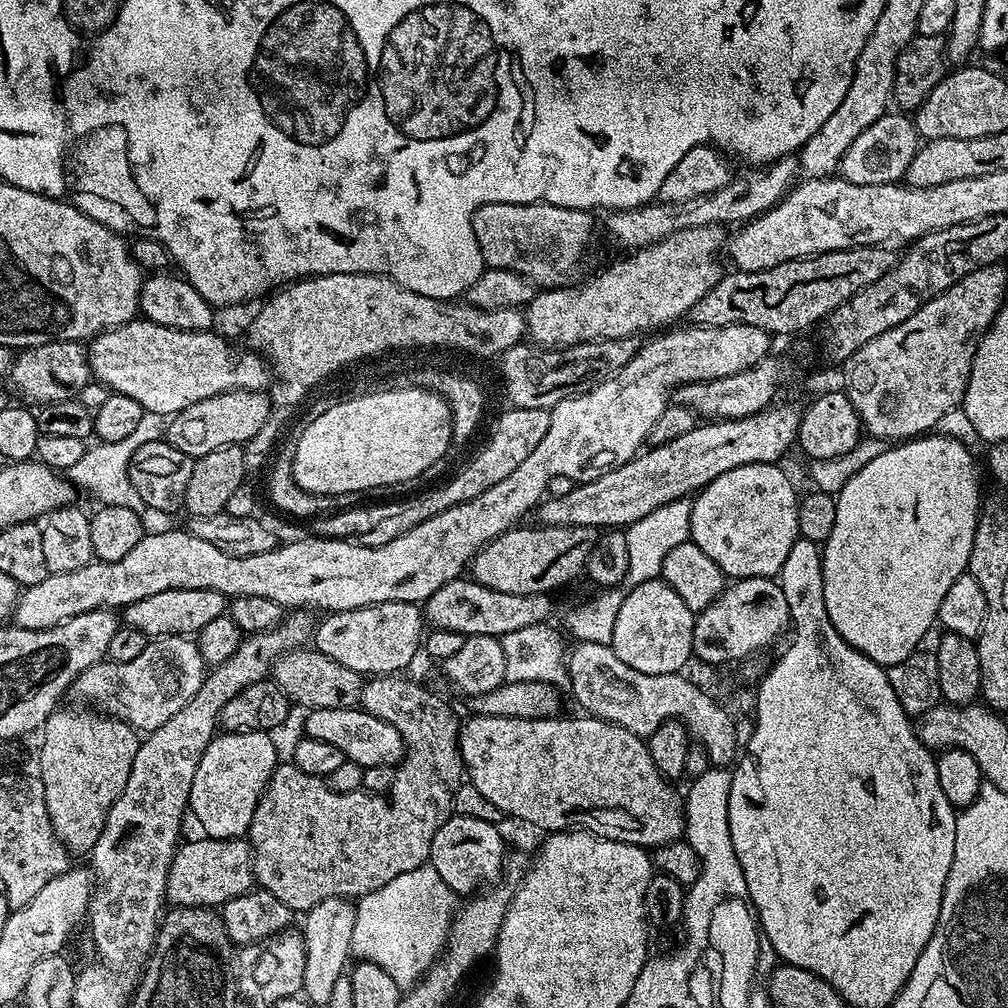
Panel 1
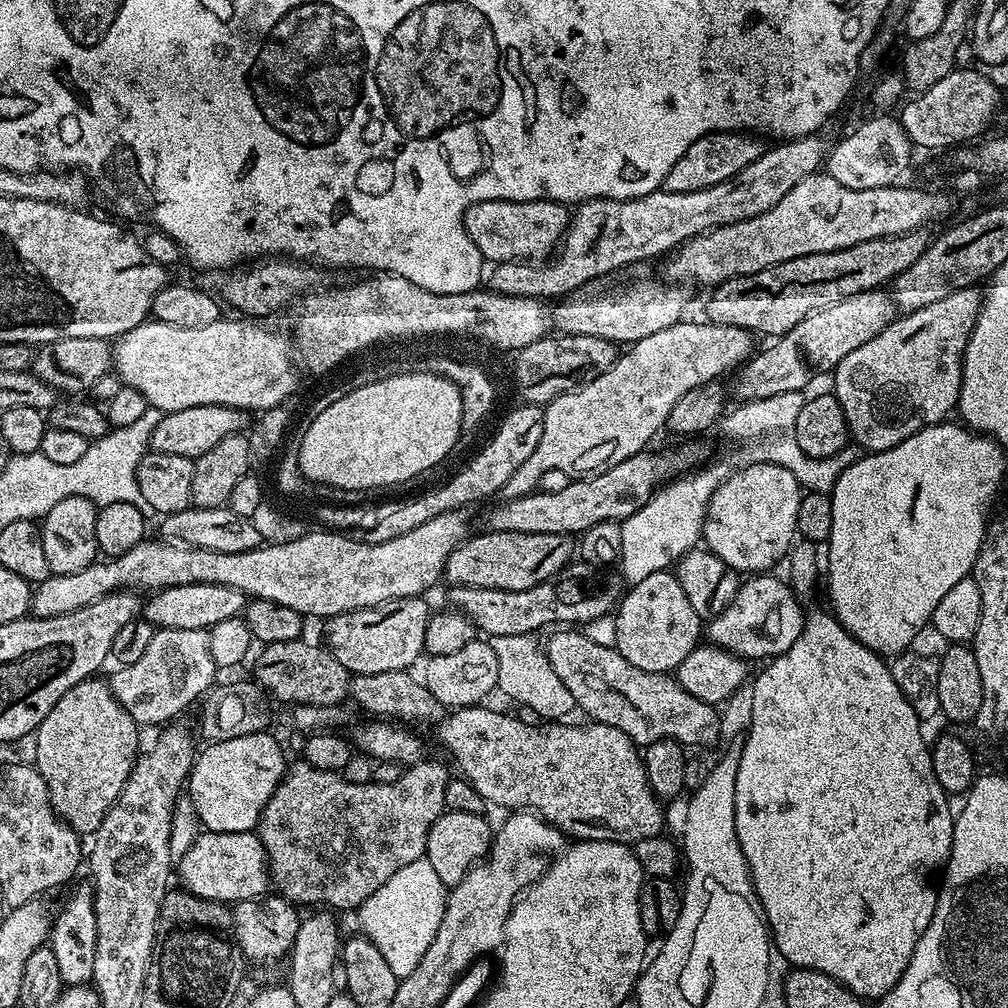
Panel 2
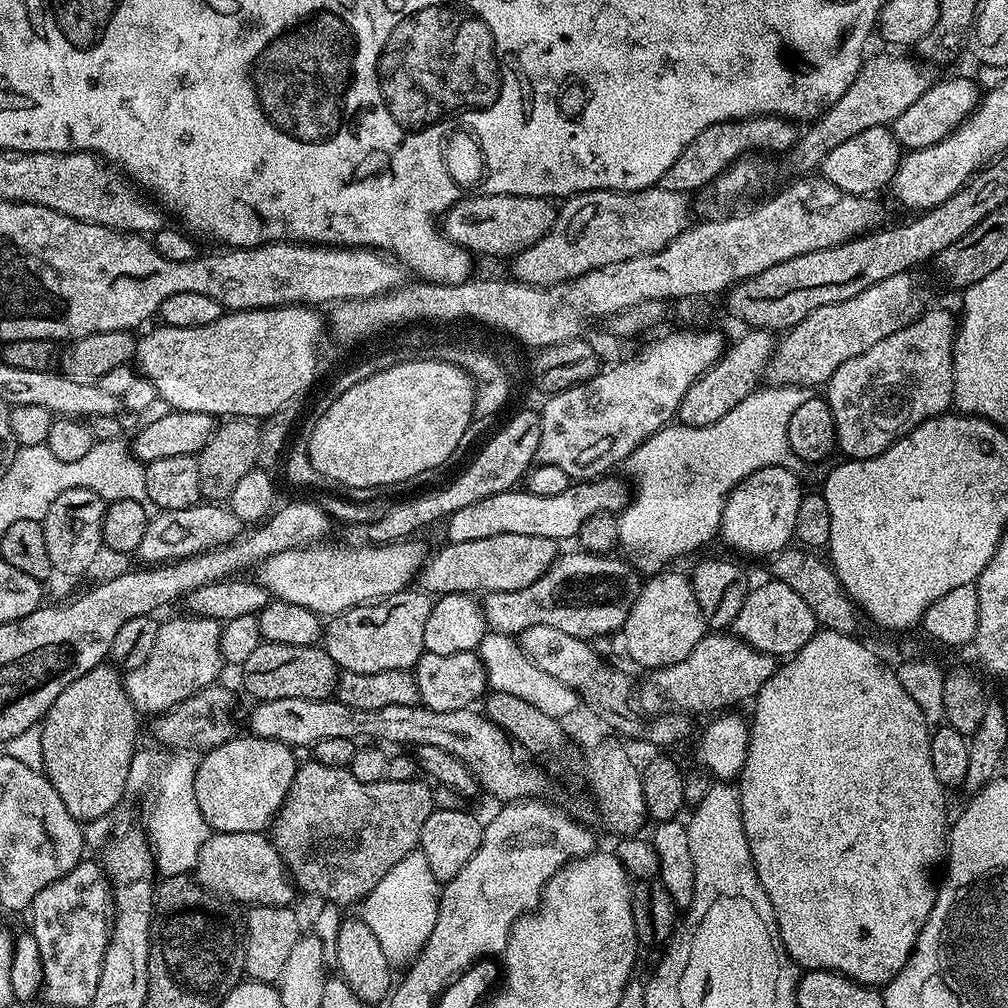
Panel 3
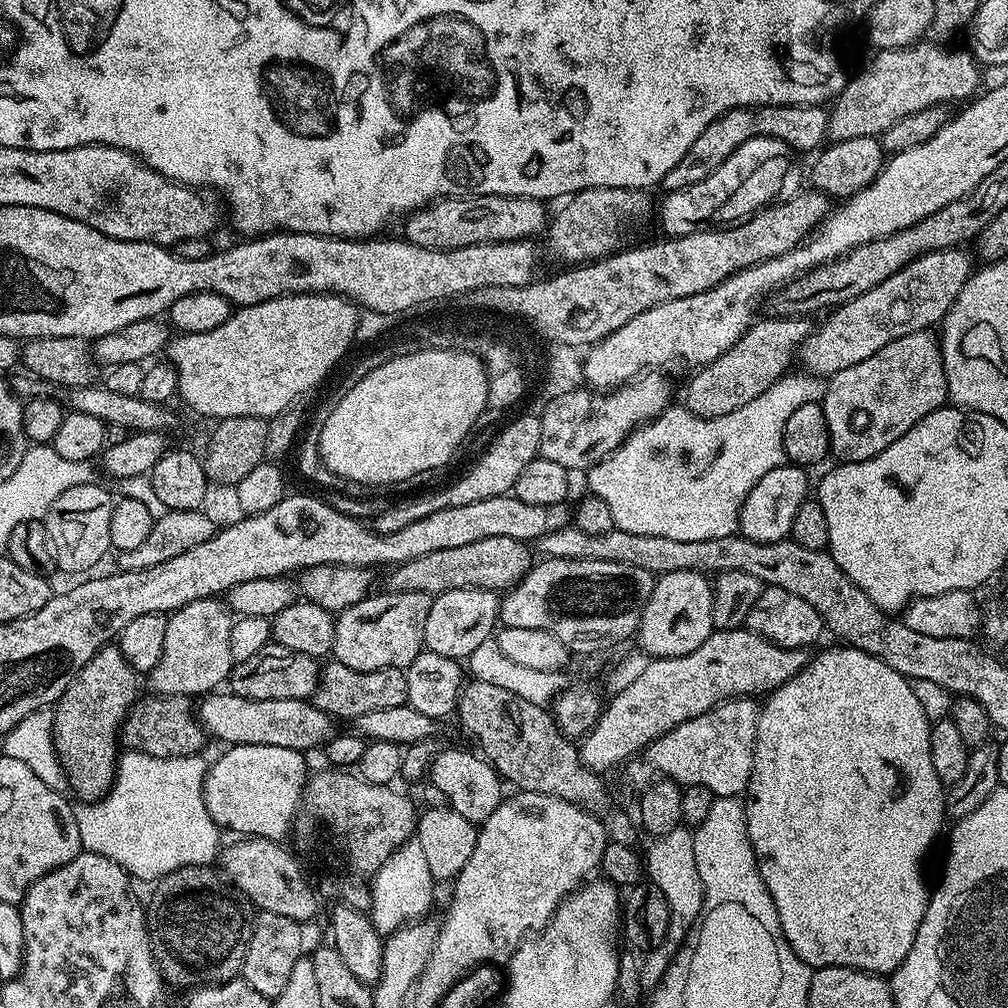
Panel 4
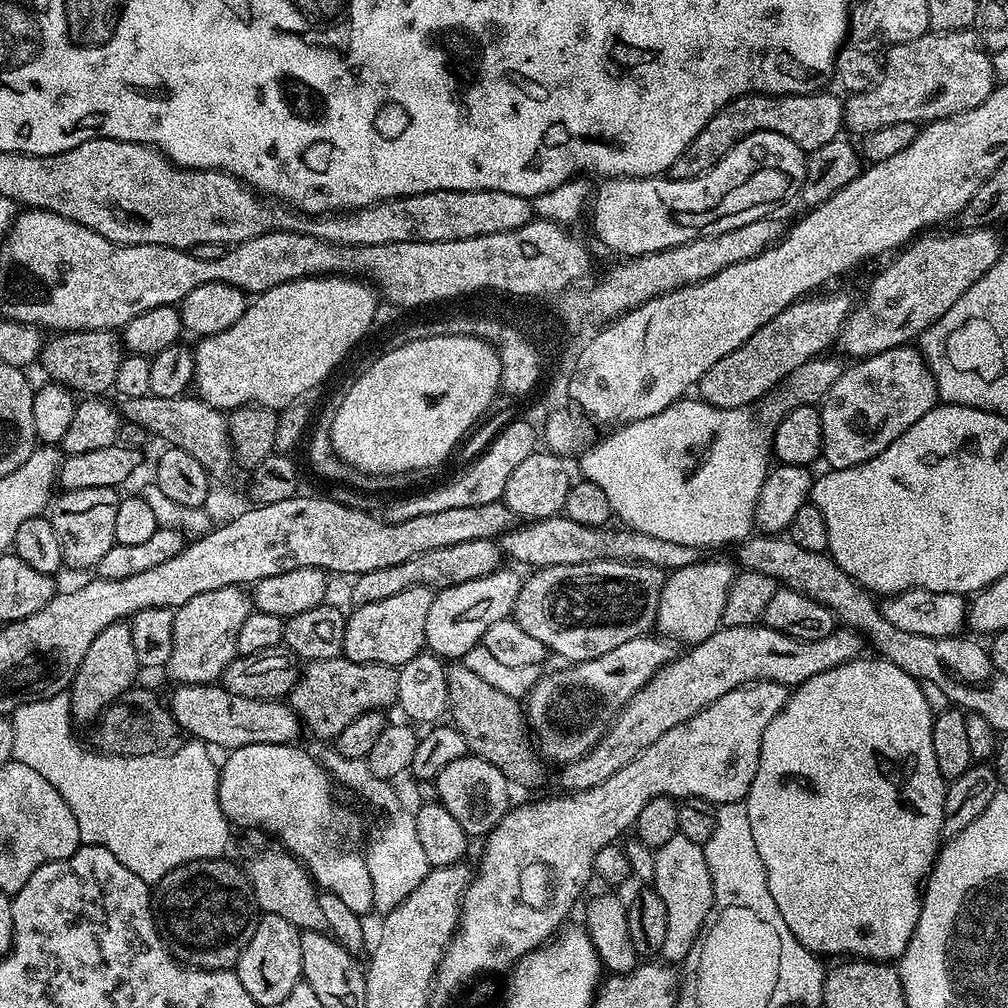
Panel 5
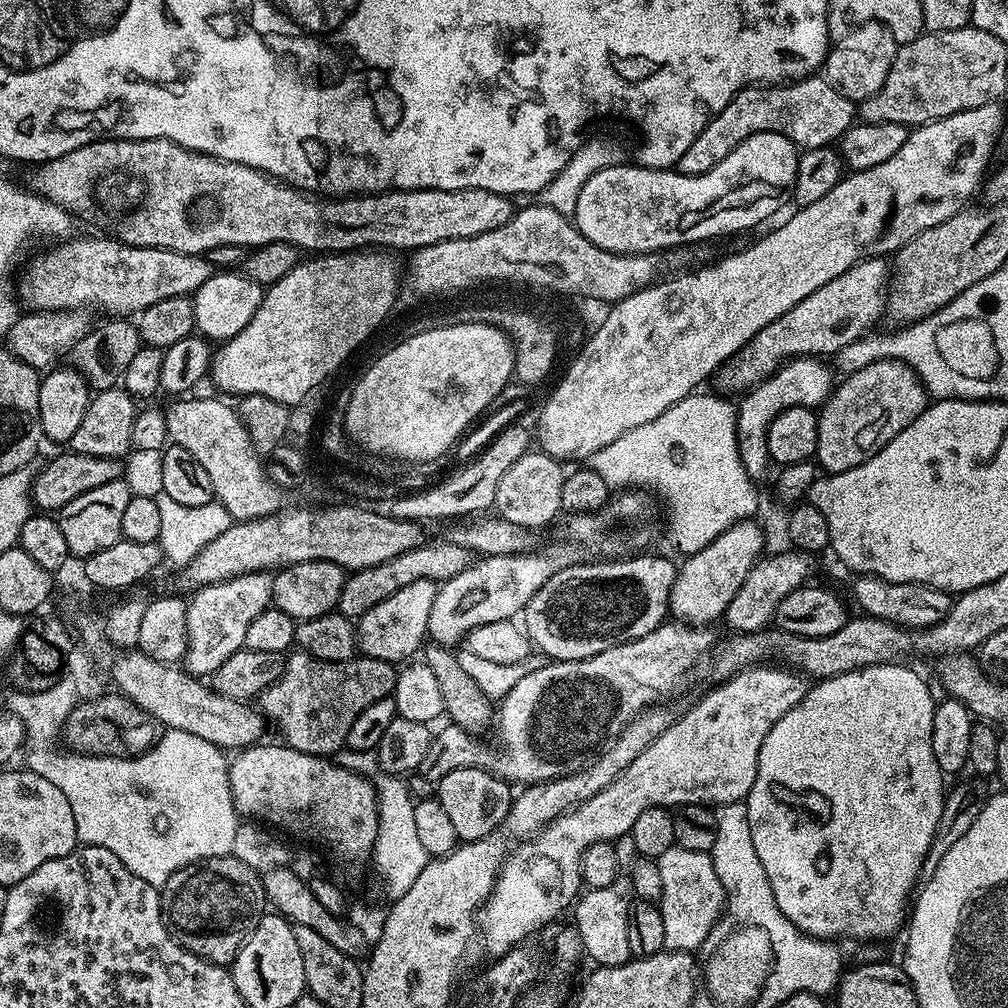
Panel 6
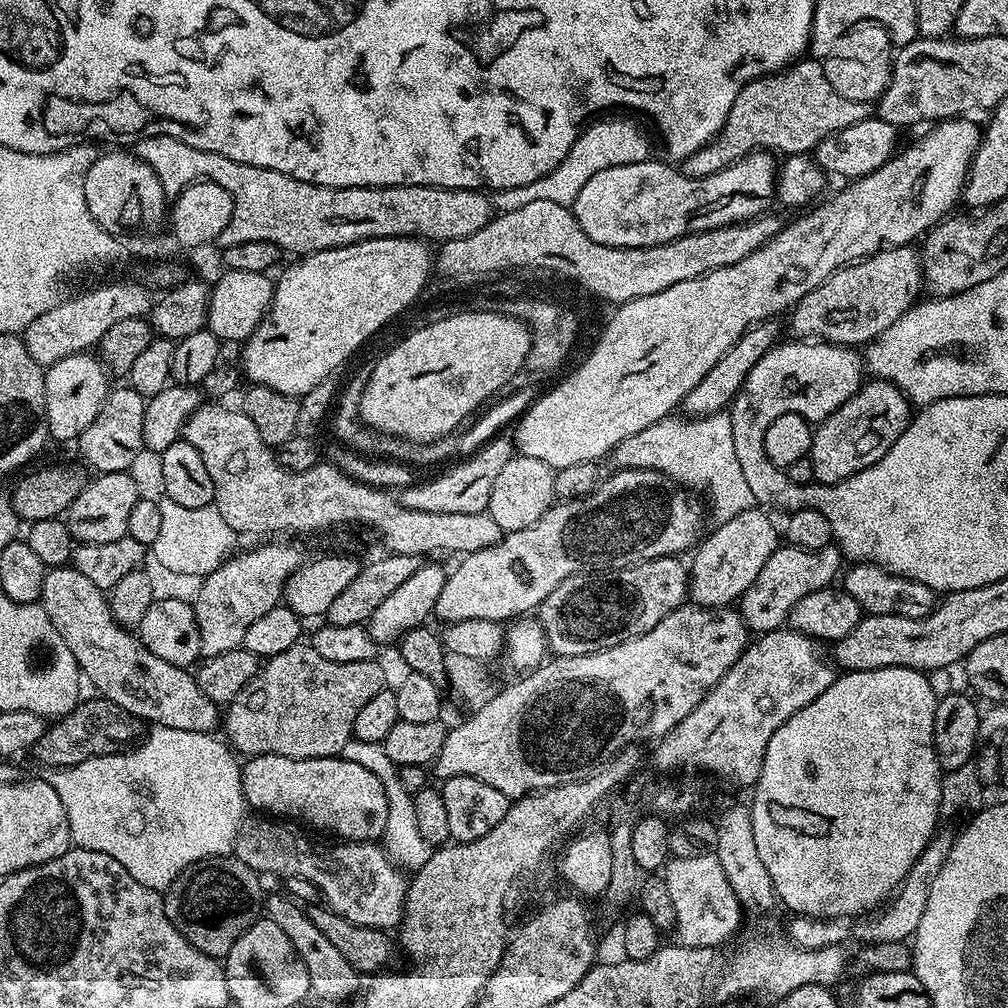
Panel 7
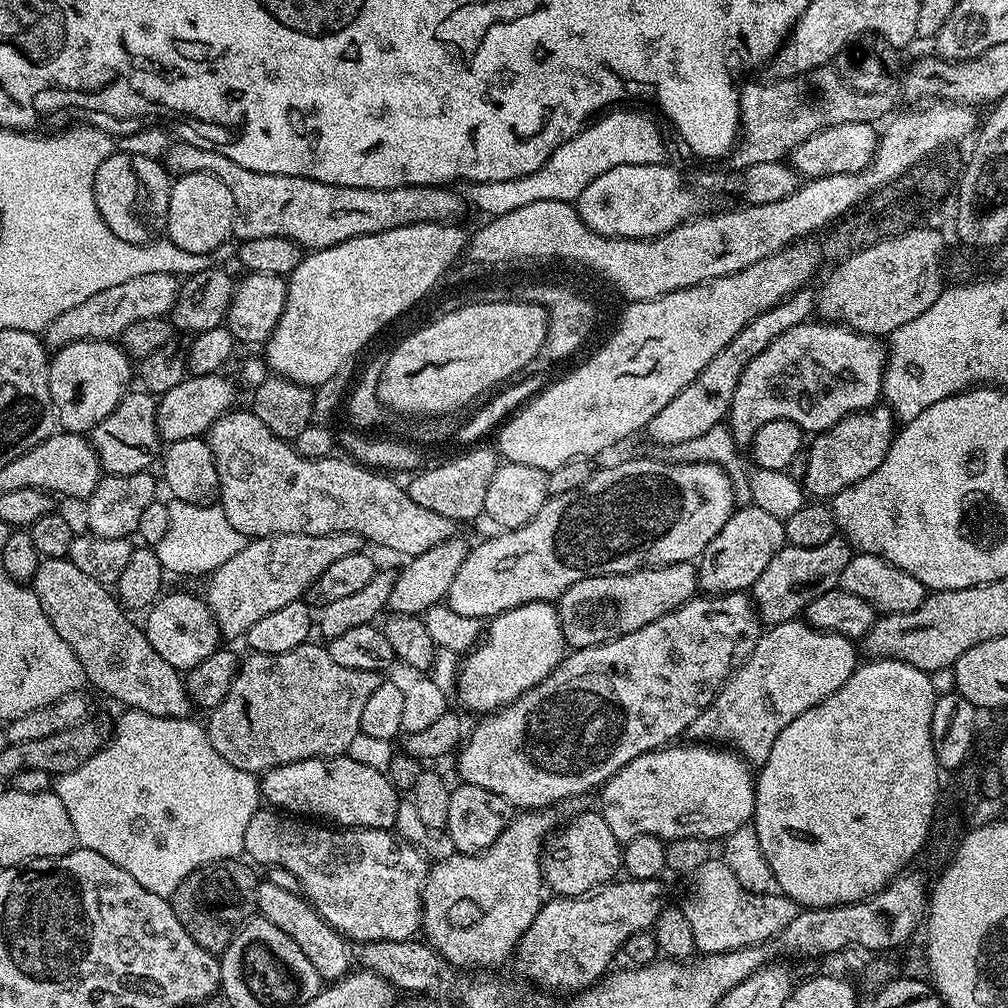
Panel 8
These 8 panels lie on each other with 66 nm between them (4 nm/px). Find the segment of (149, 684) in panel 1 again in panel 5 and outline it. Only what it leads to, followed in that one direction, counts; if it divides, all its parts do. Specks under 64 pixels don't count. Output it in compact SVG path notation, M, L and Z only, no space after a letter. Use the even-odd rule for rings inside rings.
M243 587L206 590L198 598L190 598L180 608L175 609L174 650L170 650L170 662L166 672L181 684L210 684L219 681L226 666L235 660L238 653L238 629L254 610L249 593Z

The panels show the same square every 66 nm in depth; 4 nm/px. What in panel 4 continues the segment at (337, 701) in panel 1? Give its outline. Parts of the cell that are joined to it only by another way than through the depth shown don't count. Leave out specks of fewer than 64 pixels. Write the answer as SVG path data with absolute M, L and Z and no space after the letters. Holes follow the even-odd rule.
M270 642L254 658L246 658L246 662L233 667L230 691L234 696L255 700L308 700L316 695L321 667L321 661L315 656L298 654L298 650Z

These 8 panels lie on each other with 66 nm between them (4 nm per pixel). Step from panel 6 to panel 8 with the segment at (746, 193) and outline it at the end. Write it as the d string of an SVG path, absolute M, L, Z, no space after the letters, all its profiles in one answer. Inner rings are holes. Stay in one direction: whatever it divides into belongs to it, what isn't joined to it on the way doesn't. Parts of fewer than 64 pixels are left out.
M671 163L646 166L614 166L606 174L598 174L574 202L576 213L592 232L627 240L651 240L674 230L701 211L700 200L684 188Z

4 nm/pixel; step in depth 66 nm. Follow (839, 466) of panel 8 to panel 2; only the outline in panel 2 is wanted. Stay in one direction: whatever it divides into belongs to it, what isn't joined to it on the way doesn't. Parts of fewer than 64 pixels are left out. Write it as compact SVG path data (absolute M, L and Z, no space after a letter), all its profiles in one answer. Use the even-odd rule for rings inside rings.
M976 286L946 294L946 298L939 302L930 302L930 306L922 306L922 310L914 310L893 320L882 334L870 338L870 342L862 342L858 350L850 350L850 354L838 362L834 370L834 395L842 406L842 414L846 414L849 437L855 443L857 440L865 453L898 446L898 442L910 438L918 428L939 424L947 421L951 412L953 415L960 402L964 351L976 325L981 303L982 292Z

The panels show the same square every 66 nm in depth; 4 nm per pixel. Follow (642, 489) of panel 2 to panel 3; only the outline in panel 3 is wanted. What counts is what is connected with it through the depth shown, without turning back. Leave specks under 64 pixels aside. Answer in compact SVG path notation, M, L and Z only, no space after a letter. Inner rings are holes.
M608 474L587 482L572 482L566 490L562 490L562 494L534 494L527 490L490 494L490 498L462 506L462 510L454 510L448 515L447 539L451 542L474 542L478 538L491 538L494 534L526 534L526 538L550 538L563 542L571 536L572 539L579 537L586 518L603 512L619 514L627 506L629 485L614 477Z

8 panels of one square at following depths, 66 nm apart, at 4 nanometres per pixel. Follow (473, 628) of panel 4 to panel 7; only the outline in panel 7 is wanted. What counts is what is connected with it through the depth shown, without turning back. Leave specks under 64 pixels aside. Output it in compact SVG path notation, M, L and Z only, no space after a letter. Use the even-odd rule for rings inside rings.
M622 468L613 473L613 476L605 475L590 494L553 503L534 526L501 535L500 541L486 550L467 553L461 559L464 561L453 572L447 573L442 594L438 594L435 619L450 625L470 618L501 622L524 618L535 613L546 594L566 578L582 576L586 572L616 572L619 568L632 568L654 558L680 556L697 543L701 535L700 512L689 489L661 472L645 468Z

